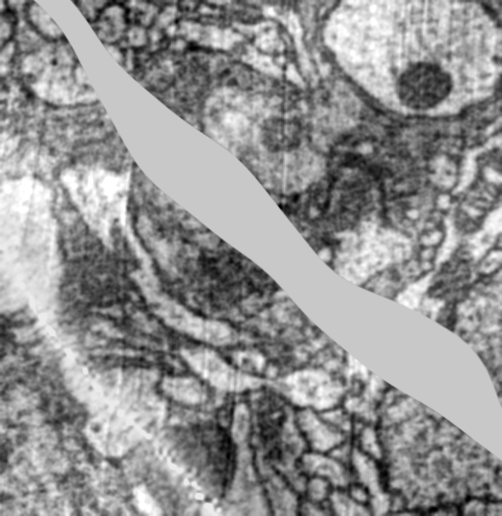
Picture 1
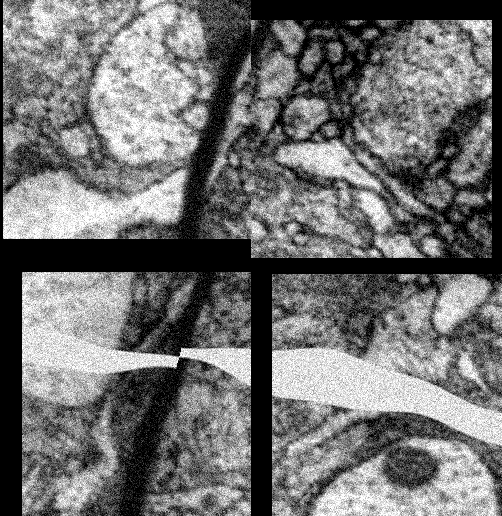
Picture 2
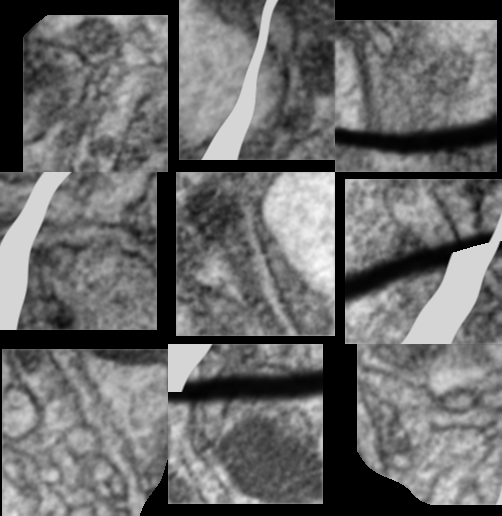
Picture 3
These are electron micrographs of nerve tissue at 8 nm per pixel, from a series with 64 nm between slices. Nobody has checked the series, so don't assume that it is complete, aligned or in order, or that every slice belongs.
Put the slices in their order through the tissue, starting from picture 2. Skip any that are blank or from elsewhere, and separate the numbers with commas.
2, 3, 1

